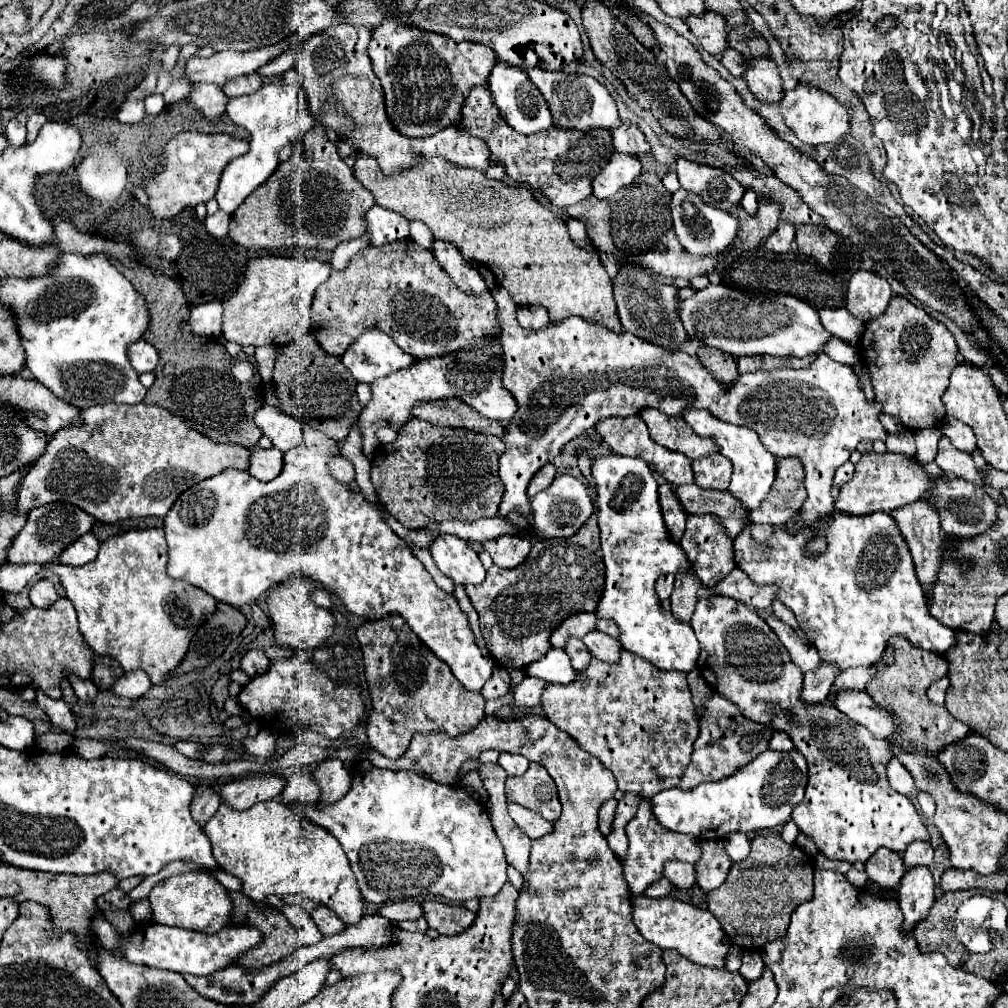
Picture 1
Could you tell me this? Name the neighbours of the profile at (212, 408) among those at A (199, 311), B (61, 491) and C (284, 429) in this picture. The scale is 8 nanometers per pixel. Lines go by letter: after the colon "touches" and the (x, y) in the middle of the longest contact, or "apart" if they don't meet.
A: touches (196, 333)
B: touches (193, 428)
C: touches (255, 422)

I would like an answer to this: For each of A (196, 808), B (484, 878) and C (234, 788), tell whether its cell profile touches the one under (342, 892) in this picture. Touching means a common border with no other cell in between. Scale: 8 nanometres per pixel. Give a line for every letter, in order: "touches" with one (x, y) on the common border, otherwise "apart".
A: touches (211, 816)
B: touches (338, 842)
C: touches (249, 808)

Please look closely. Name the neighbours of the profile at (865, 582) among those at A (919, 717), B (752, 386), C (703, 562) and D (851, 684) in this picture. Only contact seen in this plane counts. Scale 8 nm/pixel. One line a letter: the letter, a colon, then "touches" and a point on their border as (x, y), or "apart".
A: touches (913, 644)
B: touches (819, 518)
C: touches (733, 553)
D: touches (856, 667)

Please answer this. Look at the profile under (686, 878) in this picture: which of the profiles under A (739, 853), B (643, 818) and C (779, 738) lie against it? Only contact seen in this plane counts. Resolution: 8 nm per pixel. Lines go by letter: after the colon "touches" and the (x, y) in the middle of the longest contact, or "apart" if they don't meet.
A: apart
B: touches (675, 859)
C: apart

